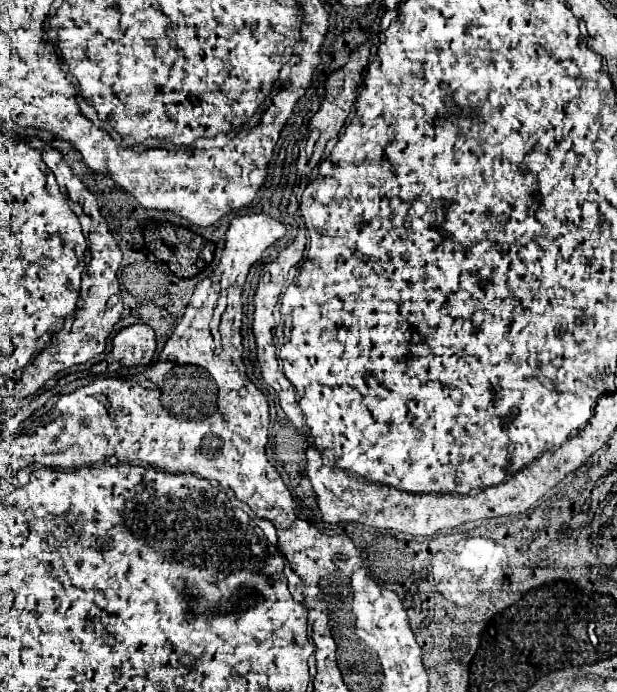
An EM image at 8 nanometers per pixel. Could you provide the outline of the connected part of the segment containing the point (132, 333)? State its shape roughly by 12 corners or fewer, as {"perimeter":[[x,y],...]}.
{"perimeter":[[132,324],[90,370],[104,374],[146,366],[156,352],[154,330]]}

